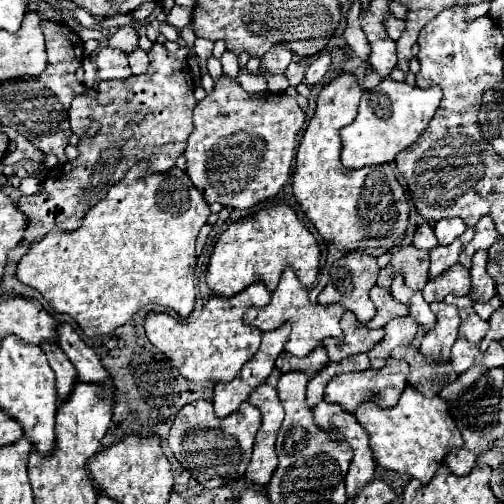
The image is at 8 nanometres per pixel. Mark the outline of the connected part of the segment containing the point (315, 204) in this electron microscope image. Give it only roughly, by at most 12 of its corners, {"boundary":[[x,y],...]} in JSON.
{"boundary":[[324,85],[292,191],[330,253],[378,257],[410,205],[394,165],[344,169],[362,89]]}

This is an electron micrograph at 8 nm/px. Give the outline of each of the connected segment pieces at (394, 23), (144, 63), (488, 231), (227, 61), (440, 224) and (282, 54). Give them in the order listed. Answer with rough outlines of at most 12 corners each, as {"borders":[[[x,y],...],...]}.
{"borders":[[[390,17],[386,31],[394,41],[404,33],[404,21]],[[134,49],[128,63],[134,75],[146,73],[148,55],[144,49]],[[492,219],[476,223],[476,235],[460,253],[460,265],[470,269],[472,255],[498,239]],[[226,49],[220,57],[228,77],[238,75],[238,55]],[[460,217],[440,219],[434,233],[440,245],[452,243],[464,233]],[[274,45],[264,57],[268,73],[284,73],[290,63],[288,45]]]}

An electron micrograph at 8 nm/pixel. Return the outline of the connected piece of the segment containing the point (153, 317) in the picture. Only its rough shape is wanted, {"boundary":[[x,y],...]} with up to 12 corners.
{"boundary":[[270,291],[212,295],[198,319],[148,313],[146,337],[192,381],[232,381],[262,333]]}

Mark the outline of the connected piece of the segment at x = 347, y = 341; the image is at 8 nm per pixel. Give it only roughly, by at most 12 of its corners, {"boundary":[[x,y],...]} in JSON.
{"boundary":[[344,311],[342,343],[328,345],[328,357],[342,361],[366,353],[384,337]]}

